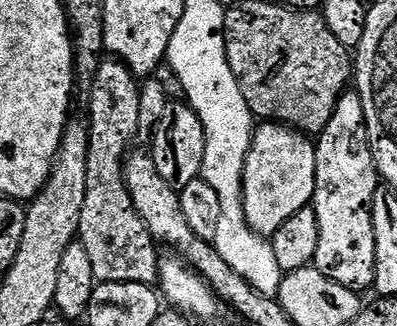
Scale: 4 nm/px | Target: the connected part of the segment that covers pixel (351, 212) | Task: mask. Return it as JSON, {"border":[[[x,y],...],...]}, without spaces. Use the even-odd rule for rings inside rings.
{"border":[[[347,90],[339,98],[335,106],[335,114],[331,114],[331,122],[316,137],[315,152],[315,184],[311,207],[319,218],[319,250],[315,250],[312,267],[319,270],[331,282],[339,282],[339,286],[347,286],[347,290],[361,294],[364,288],[373,288],[375,278],[375,226],[373,225],[373,199],[379,186],[377,167],[373,161],[371,142],[365,125],[363,98],[356,90]]]}

